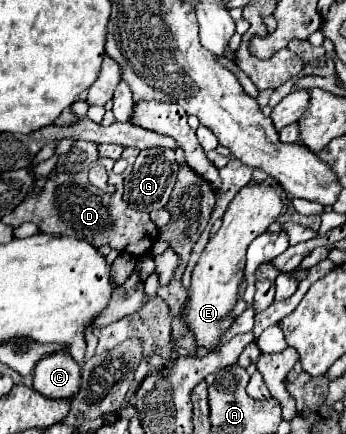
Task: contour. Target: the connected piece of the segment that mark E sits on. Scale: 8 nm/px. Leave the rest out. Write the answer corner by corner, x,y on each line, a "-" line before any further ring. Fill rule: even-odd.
266,180
264,184
246,184
236,198
230,202
220,230
210,238
206,244
196,268
192,270
192,284
190,284
190,296
184,306
184,324
192,330
196,348
204,348
208,352
218,352
222,346
224,332
234,324
234,316
230,314
232,308
238,302
240,284
244,278
244,266
246,266
246,248
248,244
266,232
266,228
276,222
282,214
282,196
284,190
276,184
276,180

